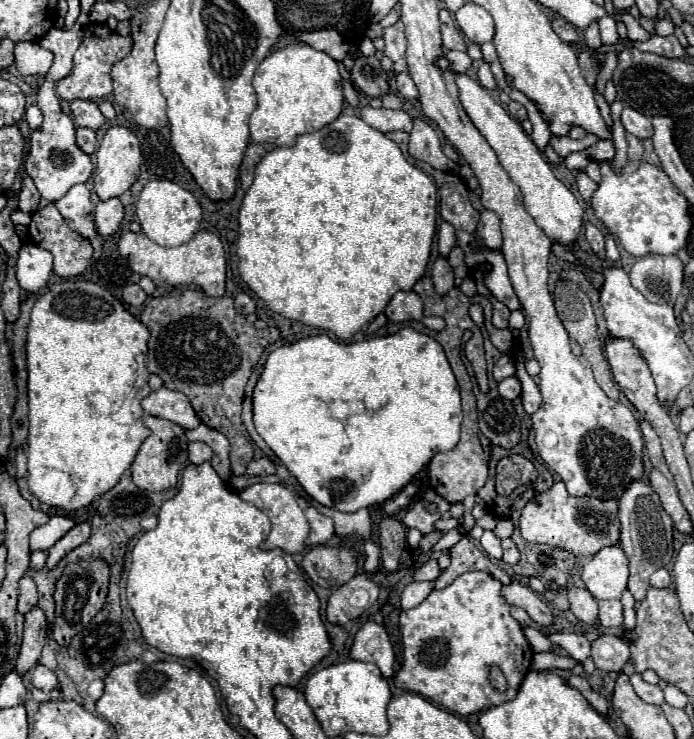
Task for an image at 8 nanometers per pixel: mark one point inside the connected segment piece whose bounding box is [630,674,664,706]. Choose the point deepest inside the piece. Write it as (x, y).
(649, 693)

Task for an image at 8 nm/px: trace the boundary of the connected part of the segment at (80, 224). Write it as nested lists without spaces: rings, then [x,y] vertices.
[[[76,184],[68,190],[66,196],[62,196],[56,202],[56,208],[60,210],[60,214],[64,216],[66,224],[80,232],[84,238],[94,238],[96,236],[96,226],[94,226],[94,218],[92,218],[92,196],[90,190],[86,188],[86,184]]]

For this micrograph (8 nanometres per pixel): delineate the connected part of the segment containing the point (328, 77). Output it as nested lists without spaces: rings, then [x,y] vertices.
[[[290,44],[286,48],[276,49],[258,66],[254,74],[254,90],[258,94],[258,108],[250,114],[250,138],[256,144],[276,144],[276,146],[292,146],[296,142],[296,136],[316,132],[322,126],[330,124],[332,120],[338,118],[342,112],[344,104],[344,94],[342,94],[342,78],[338,72],[338,64],[334,58],[328,54],[314,50],[308,44]]]

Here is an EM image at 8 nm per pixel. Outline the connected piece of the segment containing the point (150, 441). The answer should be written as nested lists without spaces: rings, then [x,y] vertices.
[[[144,416],[144,424],[152,430],[152,434],[144,440],[136,454],[136,460],[130,468],[132,480],[140,490],[160,492],[174,488],[178,482],[178,472],[188,466],[188,438],[184,434],[184,428],[156,416]]]

